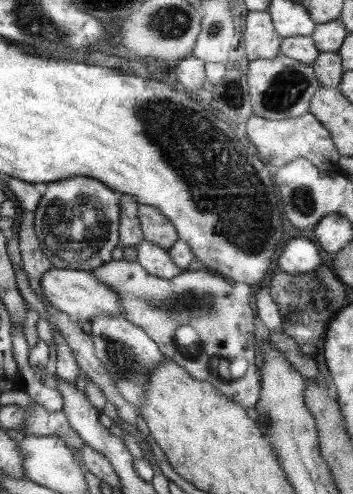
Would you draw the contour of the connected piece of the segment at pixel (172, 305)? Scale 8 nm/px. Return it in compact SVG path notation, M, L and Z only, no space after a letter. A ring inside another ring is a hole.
M111 260L96 270L89 271L100 279L111 291L115 291L117 299L120 300L120 308L124 318L137 327L144 329L150 339L158 345L165 358L175 360L181 364L194 378L211 382L219 388L230 400L242 403L245 410L255 408L260 401L262 394L261 387L249 387L249 374L255 371L255 327L253 327L253 309L247 303L253 301L255 289L247 283L237 282L237 295L245 299L245 303L239 303L233 297L231 285L223 279L217 277L209 271L186 270L177 277L171 279L161 279L154 276L137 260Z

